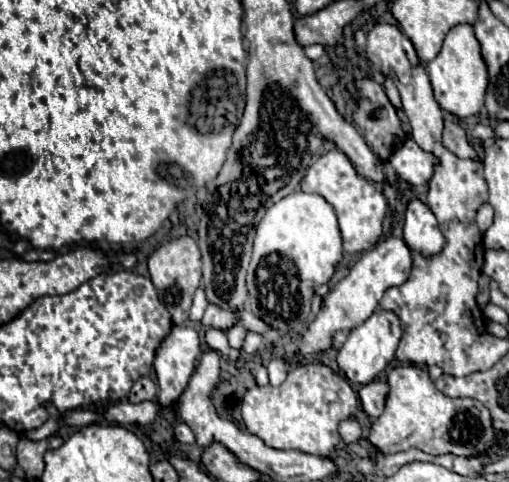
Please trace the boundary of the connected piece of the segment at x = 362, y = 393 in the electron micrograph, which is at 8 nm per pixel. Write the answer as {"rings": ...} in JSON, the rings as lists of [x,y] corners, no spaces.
{"rings":[[[372,381],[368,385],[362,385],[358,391],[362,411],[370,417],[380,417],[386,407],[388,391],[390,391],[390,387],[386,381]]]}

